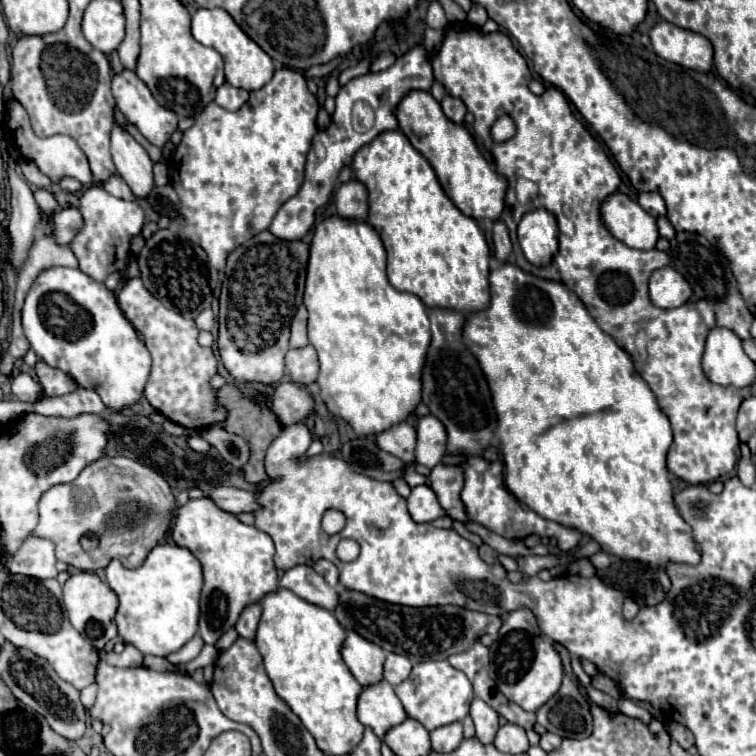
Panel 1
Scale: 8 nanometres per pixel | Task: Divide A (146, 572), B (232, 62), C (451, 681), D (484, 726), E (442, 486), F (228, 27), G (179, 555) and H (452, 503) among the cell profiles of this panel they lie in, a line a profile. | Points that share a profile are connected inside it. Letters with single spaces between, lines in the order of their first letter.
A G
B F
C
D
E H

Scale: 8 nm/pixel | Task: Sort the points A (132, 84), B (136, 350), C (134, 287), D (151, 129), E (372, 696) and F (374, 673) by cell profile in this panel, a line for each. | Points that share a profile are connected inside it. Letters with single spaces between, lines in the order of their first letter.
A D
B
C
E
F

